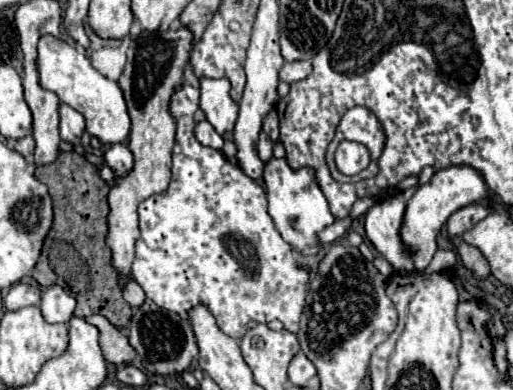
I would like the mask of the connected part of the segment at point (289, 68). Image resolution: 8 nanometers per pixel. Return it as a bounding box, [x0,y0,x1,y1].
[279,61,313,84]

